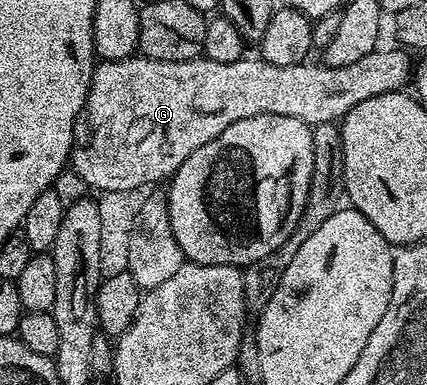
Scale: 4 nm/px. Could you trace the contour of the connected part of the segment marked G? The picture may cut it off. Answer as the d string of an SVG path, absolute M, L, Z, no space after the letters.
M400 47L384 48L367 54L367 58L359 58L359 62L351 62L351 66L338 68L331 68L324 62L271 66L271 62L260 58L242 58L226 64L204 58L155 61L142 54L131 55L126 60L98 63L93 70L89 101L85 103L93 133L82 148L80 145L72 153L71 168L77 171L83 183L98 188L98 193L135 190L144 184L157 186L160 180L168 181L177 167L199 150L199 146L207 146L207 142L219 138L227 126L243 118L270 112L276 116L299 118L310 126L340 121L352 108L359 106L359 102L384 92L402 91L408 80L410 83L410 53Z

